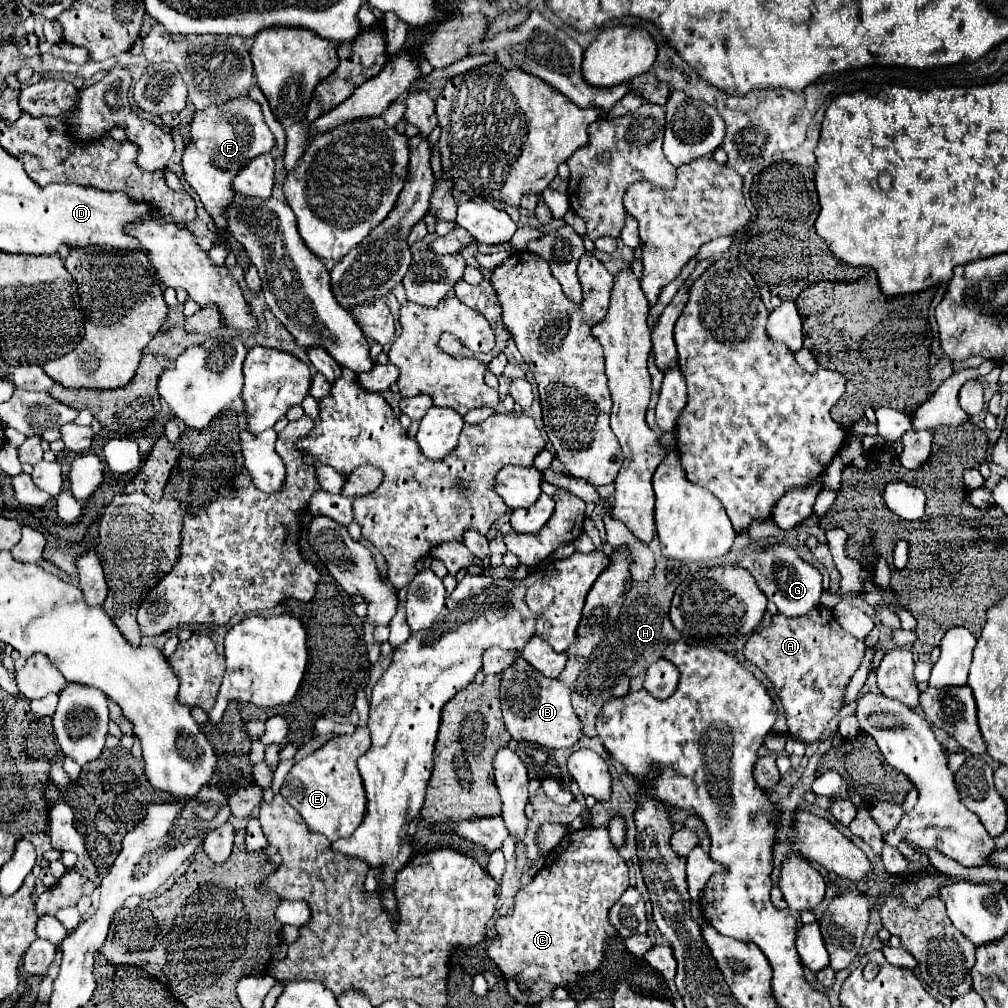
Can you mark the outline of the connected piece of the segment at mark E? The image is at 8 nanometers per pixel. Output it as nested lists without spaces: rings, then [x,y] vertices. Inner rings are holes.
[[[359,723],[353,735],[337,735],[327,741],[321,749],[311,753],[309,757],[297,761],[285,783],[281,787],[281,795],[295,807],[299,815],[303,815],[307,827],[311,831],[323,833],[329,841],[339,837],[351,837],[351,833],[359,827],[365,815],[365,791],[361,783],[361,775],[357,771],[357,759],[369,747],[369,731]]]

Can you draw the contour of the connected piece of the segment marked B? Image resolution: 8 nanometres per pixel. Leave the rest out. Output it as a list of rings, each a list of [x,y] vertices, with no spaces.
[[[519,655],[519,661],[501,675],[501,709],[509,735],[515,741],[537,743],[547,749],[577,747],[583,737],[583,725],[571,707],[569,695],[571,691],[561,681],[539,675],[539,671]]]

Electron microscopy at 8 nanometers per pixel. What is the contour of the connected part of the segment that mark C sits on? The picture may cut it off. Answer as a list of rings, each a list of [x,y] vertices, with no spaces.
[[[585,827],[569,833],[549,855],[547,867],[543,867],[533,881],[515,895],[515,909],[511,917],[501,917],[495,923],[497,937],[487,947],[487,955],[497,963],[507,981],[509,995],[527,1007],[535,1007],[539,1001],[549,999],[555,987],[571,983],[579,973],[593,971],[601,965],[609,939],[617,937],[615,929],[607,923],[607,911],[623,891],[629,887],[627,865],[613,847],[609,831],[605,827]]]

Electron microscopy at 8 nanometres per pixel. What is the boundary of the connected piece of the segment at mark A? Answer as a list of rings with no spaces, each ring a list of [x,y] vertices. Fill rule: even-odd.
[[[815,607],[801,617],[775,615],[771,625],[755,631],[745,643],[745,659],[759,667],[781,697],[789,733],[801,741],[817,741],[825,725],[839,713],[843,687],[859,667],[865,643],[851,637],[835,621],[831,609]]]

